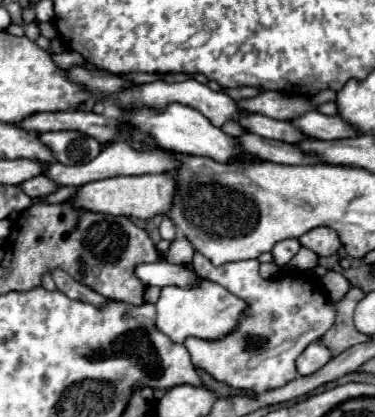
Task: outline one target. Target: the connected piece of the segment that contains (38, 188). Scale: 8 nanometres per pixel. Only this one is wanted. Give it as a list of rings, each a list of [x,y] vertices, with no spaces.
[[[37,175],[37,177],[21,183],[19,187],[21,187],[29,197],[37,199],[37,197],[47,197],[47,195],[51,195],[53,191],[57,191],[59,185],[57,185],[55,181],[51,181],[47,175]]]

